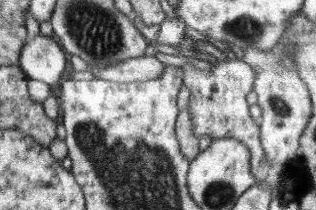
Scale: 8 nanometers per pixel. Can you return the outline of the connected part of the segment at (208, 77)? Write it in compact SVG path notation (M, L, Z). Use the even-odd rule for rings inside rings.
M208 57L207 59L210 62L210 68L206 69L206 71L191 66L184 67L186 73L184 84L190 95L187 109L188 114L192 116L191 122L193 135L196 136L196 139L200 139L200 137L206 139L205 142L210 140L214 141L221 137L233 137L236 141L242 142L246 146L246 149L249 150L249 165L251 166L253 176L256 180L265 179L266 175L268 175L268 171L270 171L270 164L265 160L263 154L259 137L259 125L250 118L248 105L245 101L246 93L250 93L250 90L253 87L253 81L256 77L255 69L238 58L234 60L226 58L223 61L216 60L213 57Z

